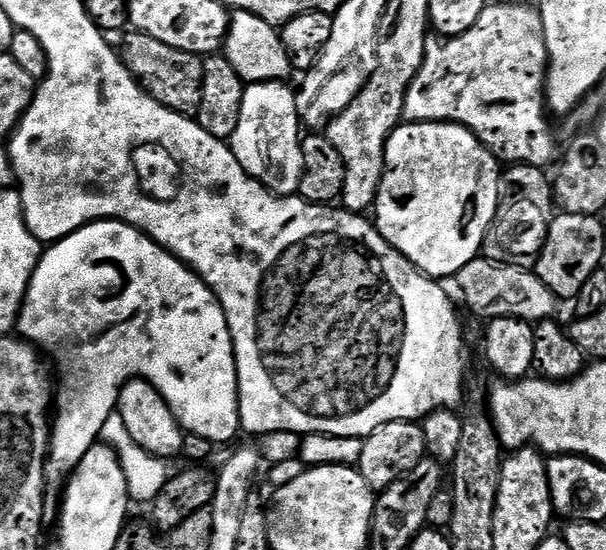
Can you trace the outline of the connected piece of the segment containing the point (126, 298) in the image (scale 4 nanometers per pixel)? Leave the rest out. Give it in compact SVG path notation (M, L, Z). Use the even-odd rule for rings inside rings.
M110 219L105 221L95 221L91 224L91 226L78 229L74 235L66 237L65 239L61 239L59 242L52 244L49 251L44 252L39 266L37 267L37 271L35 272L35 277L31 280L29 287L27 288L27 299L23 302L23 306L19 312L19 323L17 329L20 334L27 333L23 335L25 335L28 342L34 343L40 350L42 350L44 354L46 354L48 358L51 356L52 359L55 360L57 364L59 364L59 381L57 377L57 412L54 414L53 424L51 427L51 447L47 455L47 472L45 474L48 486L66 486L69 474L72 473L77 468L77 466L79 466L81 459L83 458L83 453L85 451L89 451L92 445L96 444L96 442L100 440L100 429L105 423L107 415L109 413L116 412L119 392L123 390L123 385L127 381L133 381L136 379L147 381L150 385L152 385L152 387L154 387L154 389L156 389L158 393L161 394L161 396L165 398L168 405L170 405L171 410L173 411L173 415L177 418L177 420L179 420L179 425L183 430L192 433L193 435L205 435L205 439L209 439L217 447L223 447L223 444L225 444L226 441L233 440L235 437L235 429L237 433L237 382L235 380L235 348L233 347L233 343L229 339L229 334L227 332L225 311L219 308L219 300L217 300L217 298L211 294L211 289L207 285L204 285L202 279L200 279L199 276L197 276L197 274L192 271L192 269L187 268L187 266L184 265L182 261L177 260L172 253L164 251L161 246L155 243L152 237L141 235L138 229L131 228L131 226L127 225L123 221L112 221Z

